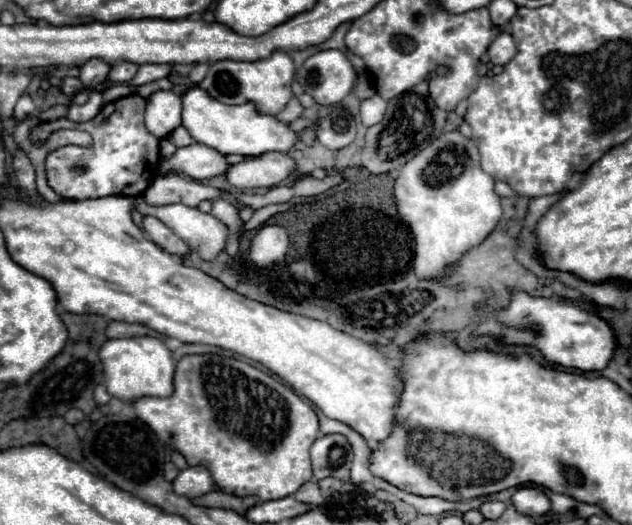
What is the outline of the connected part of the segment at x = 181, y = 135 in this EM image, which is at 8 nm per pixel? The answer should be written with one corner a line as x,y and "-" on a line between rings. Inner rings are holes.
177,127
177,129
169,135
169,139
171,139
171,143
175,143
175,147
187,147
187,145
193,143
193,139
191,139
191,135
187,133
185,127

